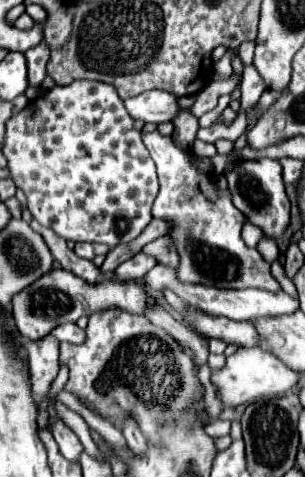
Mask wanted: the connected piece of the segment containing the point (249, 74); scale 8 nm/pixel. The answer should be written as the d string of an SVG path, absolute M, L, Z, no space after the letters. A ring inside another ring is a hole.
M249 65L249 67L245 67L245 71L243 71L243 81L241 81L239 89L241 89L241 99L239 99L241 111L247 111L247 109L251 109L253 105L257 105L261 93L263 93L267 87L263 85L263 79L259 79L259 73L255 71L255 67Z

